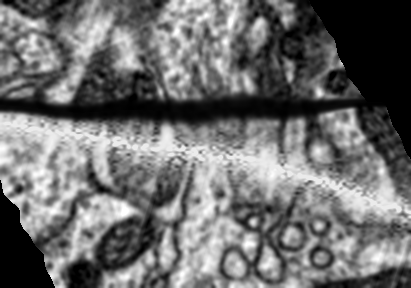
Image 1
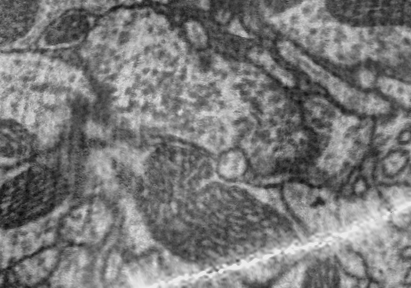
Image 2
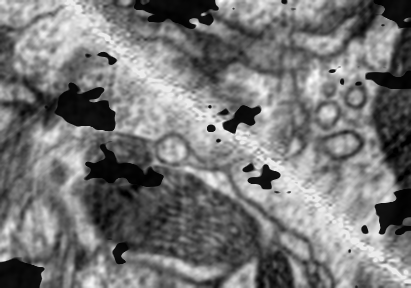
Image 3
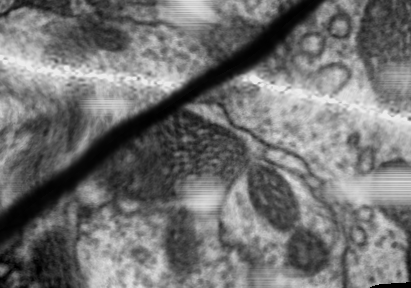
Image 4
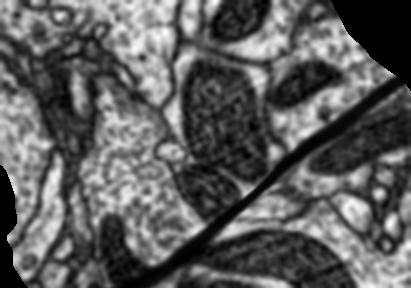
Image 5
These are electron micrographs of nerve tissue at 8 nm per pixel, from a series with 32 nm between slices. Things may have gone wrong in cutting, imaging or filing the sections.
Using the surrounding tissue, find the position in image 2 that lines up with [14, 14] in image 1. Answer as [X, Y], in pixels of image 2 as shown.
[36, 221]

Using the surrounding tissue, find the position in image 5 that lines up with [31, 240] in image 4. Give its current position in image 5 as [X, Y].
[338, 177]

